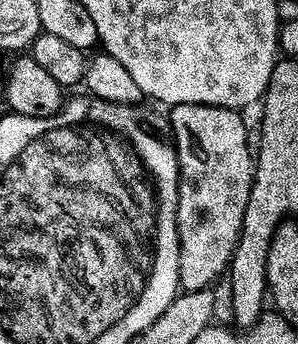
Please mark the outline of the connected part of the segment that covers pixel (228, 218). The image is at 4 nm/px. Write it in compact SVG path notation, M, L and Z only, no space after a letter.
M180 104L169 107L170 133L174 151L178 154L179 202L177 225L180 240L180 272L178 285L183 291L209 291L218 277L227 273L230 257L238 243L244 220L244 208L248 208L248 192L254 186L255 155L252 153L252 134L246 131L243 115L223 106Z

